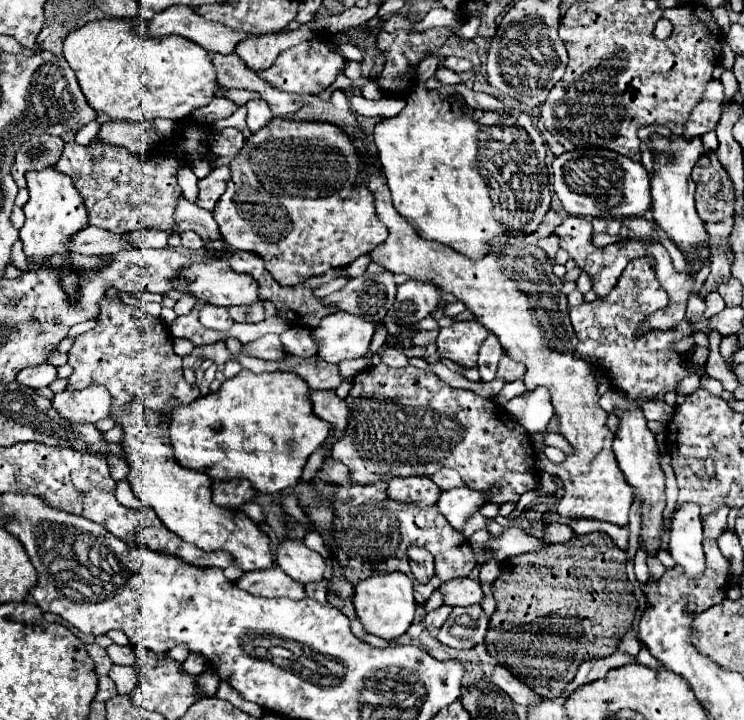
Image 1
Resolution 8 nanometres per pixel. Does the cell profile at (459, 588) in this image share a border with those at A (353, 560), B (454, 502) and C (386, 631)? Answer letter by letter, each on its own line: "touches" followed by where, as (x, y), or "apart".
A: touches (452, 579)
B: apart
C: apart

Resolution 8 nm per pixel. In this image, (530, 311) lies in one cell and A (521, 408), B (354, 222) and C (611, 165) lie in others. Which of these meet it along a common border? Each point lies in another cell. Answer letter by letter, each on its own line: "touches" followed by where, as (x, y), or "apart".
A: touches (548, 392)
B: touches (375, 209)
C: apart

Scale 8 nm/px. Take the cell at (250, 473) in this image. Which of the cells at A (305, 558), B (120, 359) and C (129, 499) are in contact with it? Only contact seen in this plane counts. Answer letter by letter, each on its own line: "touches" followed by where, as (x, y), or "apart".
A: apart
B: touches (186, 466)
C: apart

